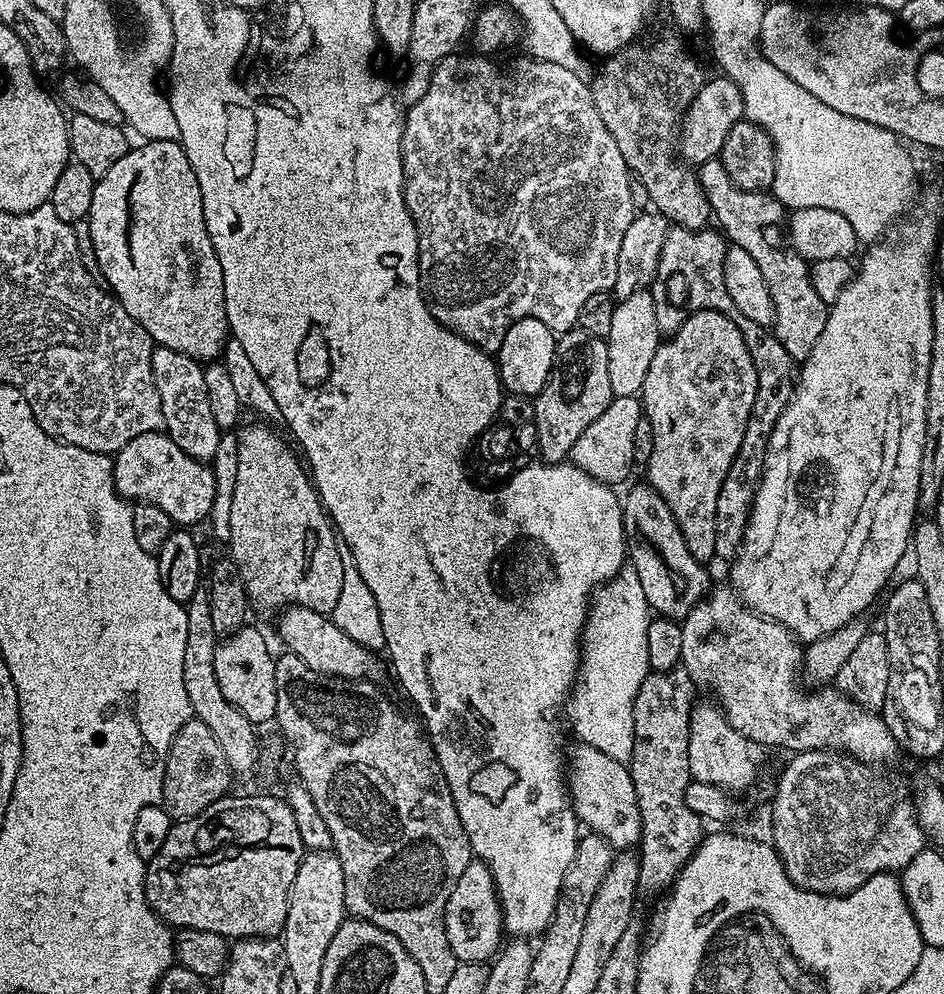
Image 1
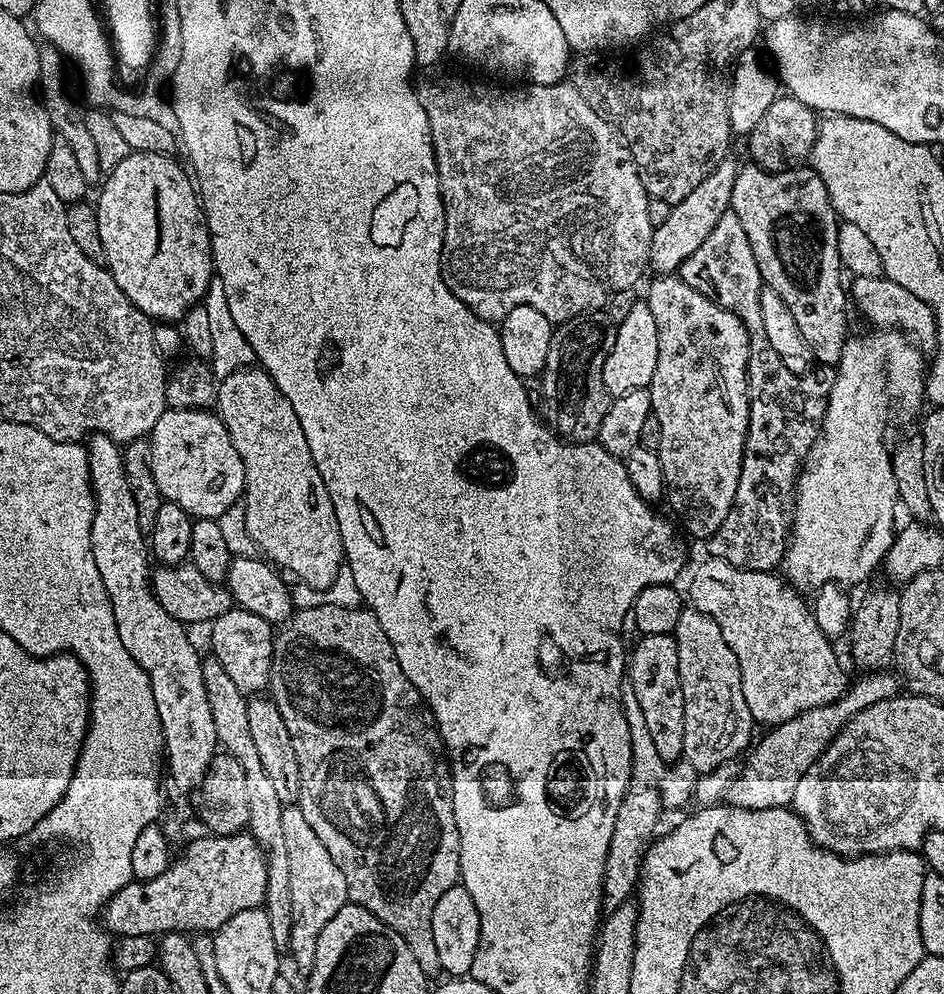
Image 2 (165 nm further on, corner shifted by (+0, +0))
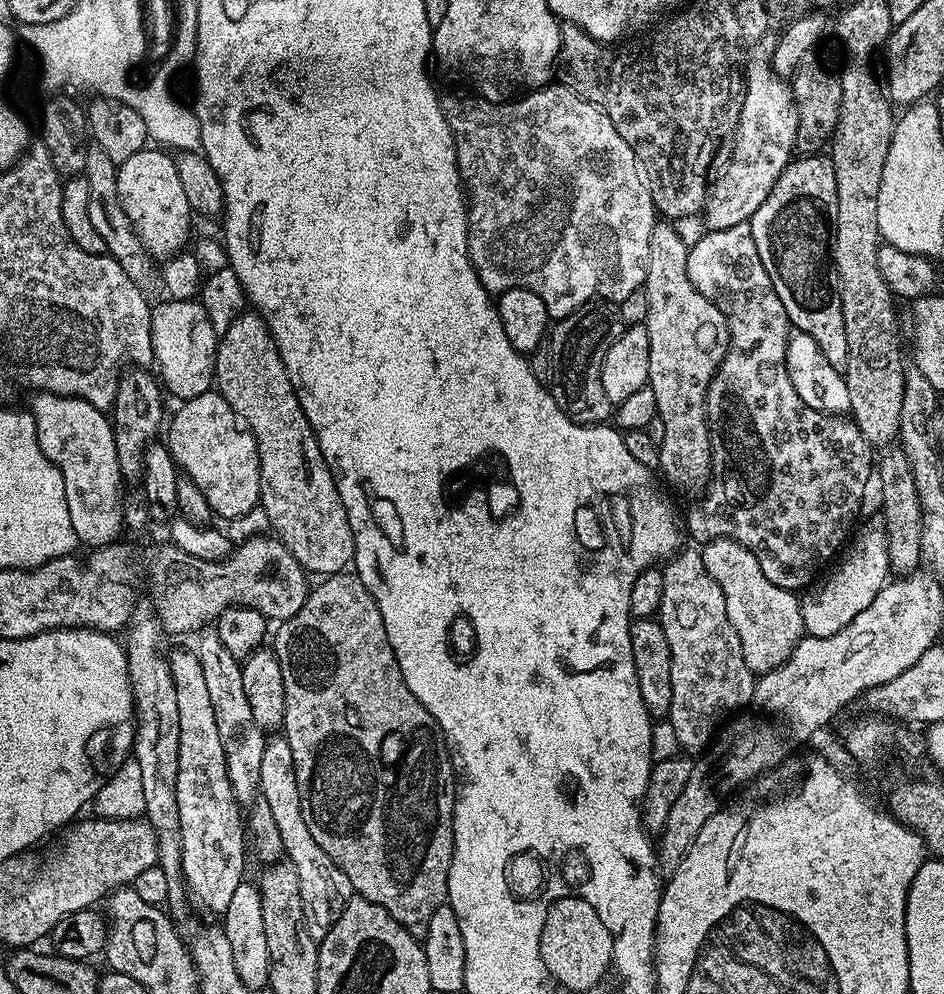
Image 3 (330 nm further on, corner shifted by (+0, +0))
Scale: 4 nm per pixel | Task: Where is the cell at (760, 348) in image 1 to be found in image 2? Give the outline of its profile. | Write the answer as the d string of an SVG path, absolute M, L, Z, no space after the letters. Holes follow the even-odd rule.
M730 210L722 214L718 226L710 230L706 242L698 246L689 260L682 262L678 275L697 288L703 296L737 316L742 326L746 326L748 335L748 433L742 458L742 474L738 478L734 506L730 514L726 514L726 522L722 522L722 526L718 526L716 533L706 541L707 555L713 560L730 562L730 566L735 568L775 573L784 559L784 549L792 527L796 478L810 455L812 445L821 435L826 404L821 397L819 400L816 396L808 396L807 390L800 385L801 377L791 372L782 358L778 358L774 346L770 346L770 338L766 338L766 329L762 326L762 281L758 262L754 258L754 250L750 250L750 238L746 238L746 230L742 227L738 214ZM700 276L708 276L708 281L700 280Z

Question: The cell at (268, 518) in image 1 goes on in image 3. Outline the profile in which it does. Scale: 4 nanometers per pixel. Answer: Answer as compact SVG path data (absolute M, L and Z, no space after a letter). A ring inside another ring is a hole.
M254 310L241 311L230 322L229 329L219 337L214 384L220 396L230 402L244 427L254 434L260 459L259 507L264 508L265 518L272 523L271 531L276 539L288 547L290 554L298 558L304 571L309 574L317 572L317 577L323 578L345 571L353 563L356 554L346 506L342 506L342 498L322 458L314 430L310 422L306 422L306 414L294 394L294 386L286 374L286 366L278 354L274 338L269 334L264 319Z

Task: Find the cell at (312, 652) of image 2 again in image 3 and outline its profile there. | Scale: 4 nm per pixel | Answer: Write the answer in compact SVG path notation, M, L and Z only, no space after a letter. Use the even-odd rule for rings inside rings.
M352 570L336 572L332 576L323 577L319 583L320 585L317 588L315 585L309 591L302 610L298 610L298 614L294 614L289 620L283 621L277 627L280 629L276 632L276 644L274 643L278 666L282 666L282 690L284 691L284 726L282 735L284 741L290 746L290 754L294 754L294 774L298 782L298 798L302 802L302 818L306 818L306 827L308 827L310 834L314 837L314 842L318 842L318 846L322 846L322 850L326 850L326 854L330 854L330 858L342 870L342 874L346 874L346 878L350 878L350 886L355 895L366 898L378 906L382 906L382 910L386 910L386 914L390 914L396 919L410 935L423 938L430 926L430 917L434 915L434 910L438 910L438 906L445 903L448 899L448 875L450 874L450 862L452 861L452 851L454 850L452 815L454 814L454 805L456 804L457 782L452 766L452 758L448 755L448 746L444 742L444 736L440 732L440 727L436 725L436 719L430 714L430 710L426 710L426 706L422 706L422 702L418 702L418 698L414 698L414 694L410 694L410 686L406 686L406 678L402 678L402 670L398 666L398 658L394 658L394 650L386 638L386 626L382 622L382 614L378 610L378 602L374 602L370 590L366 590L366 586L360 581L360 577Z

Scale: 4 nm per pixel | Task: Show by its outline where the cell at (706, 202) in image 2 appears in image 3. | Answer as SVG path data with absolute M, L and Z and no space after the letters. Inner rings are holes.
M769 30L748 52L744 69L744 100L740 103L736 141L728 165L715 177L708 201L702 209L703 223L711 231L749 223L758 206L766 202L766 194L774 190L774 182L778 182L782 170L792 163L797 151L796 103L789 81L781 78L774 67L777 39L777 33Z

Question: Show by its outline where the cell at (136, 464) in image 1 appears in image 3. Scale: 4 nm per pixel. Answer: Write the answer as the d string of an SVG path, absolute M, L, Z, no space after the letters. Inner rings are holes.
M211 390L199 394L196 398L183 401L179 407L173 416L171 413L166 424L166 443L177 469L190 477L194 486L202 490L202 494L206 494L206 502L210 502L217 517L225 516L228 520L236 520L239 516L246 515L252 507L255 509L260 503L260 459L254 434L244 427L230 402L226 402L226 398L222 398L219 391Z

